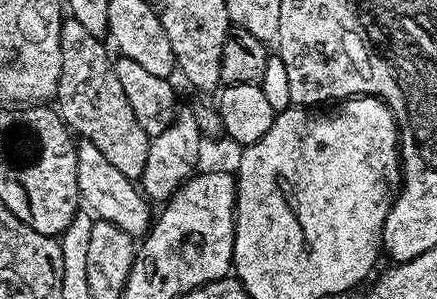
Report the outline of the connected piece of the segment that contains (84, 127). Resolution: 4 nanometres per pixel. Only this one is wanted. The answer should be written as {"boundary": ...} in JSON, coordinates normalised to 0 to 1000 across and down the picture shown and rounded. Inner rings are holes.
{"boundary":[[[149,60],[137,80],[137,161],[142,164],[142,244],[133,258],[133,298],[124,321],[126,355],[137,395],[183,465],[201,465],[243,522],[252,552],[263,552],[288,592],[318,605],[334,555],[341,452],[325,418],[300,391],[286,398],[229,398],[236,385],[256,385],[265,358],[238,344],[245,331],[272,334],[279,284],[263,251],[259,201],[236,157],[233,130],[211,120],[174,64]],[[229,344],[238,344],[229,358]]]}

